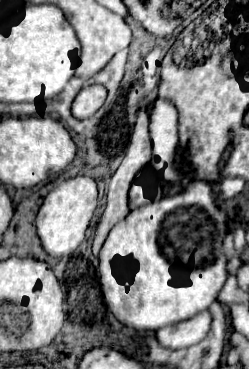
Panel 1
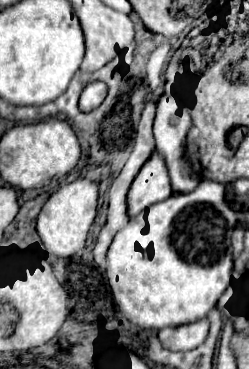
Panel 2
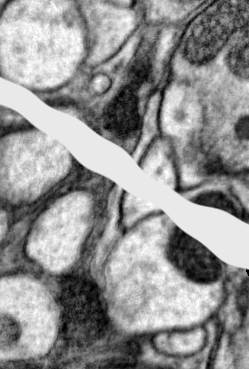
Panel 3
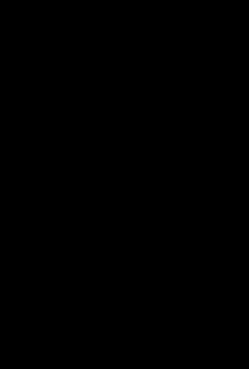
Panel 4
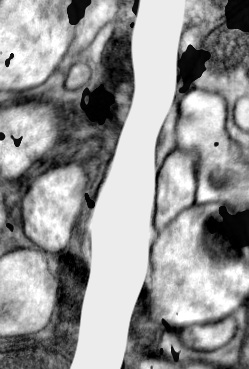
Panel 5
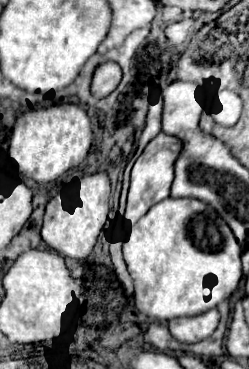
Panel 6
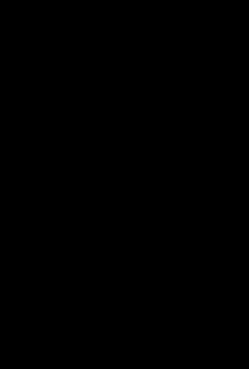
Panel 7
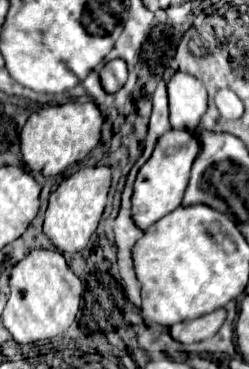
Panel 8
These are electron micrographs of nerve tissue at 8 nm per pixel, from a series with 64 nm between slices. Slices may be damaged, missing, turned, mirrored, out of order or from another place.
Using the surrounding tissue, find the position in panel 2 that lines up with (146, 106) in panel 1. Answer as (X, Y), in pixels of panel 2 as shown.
(151, 107)

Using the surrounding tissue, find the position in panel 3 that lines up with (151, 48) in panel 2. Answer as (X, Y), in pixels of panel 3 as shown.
(153, 39)

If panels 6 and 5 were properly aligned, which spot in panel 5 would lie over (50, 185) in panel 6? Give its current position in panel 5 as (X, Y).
(19, 180)

